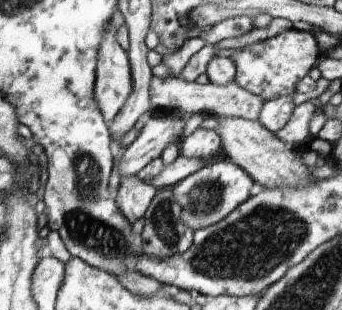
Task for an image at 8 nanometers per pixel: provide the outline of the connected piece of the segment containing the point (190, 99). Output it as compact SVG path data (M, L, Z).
M176 76L166 77L164 80L153 77L150 85L150 98L156 110L180 111L186 116L197 113L223 114L224 116L242 117L246 120L256 121L262 105L262 101L258 97L239 87L234 80L222 86L211 82L207 85L199 85L196 82L183 81L182 77Z

